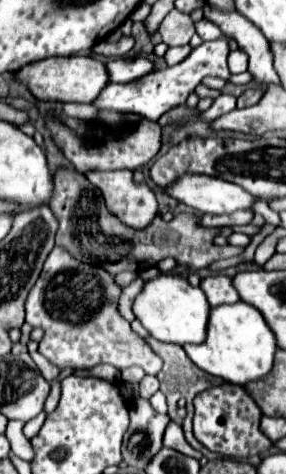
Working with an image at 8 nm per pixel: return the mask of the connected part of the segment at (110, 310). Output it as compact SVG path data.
M55 247L41 271L41 277L37 279L35 287L29 291L27 297L27 323L31 327L39 327L43 329L43 339L39 343L39 353L49 359L53 365L57 365L59 369L91 369L99 363L107 363L113 365L117 369L127 369L127 367L141 367L147 375L157 375L163 367L161 357L145 343L145 339L141 339L129 325L129 321L123 319L123 315L117 309L117 301L121 295L121 287L115 283L115 277L111 273L107 273L103 267L99 265L91 265L91 263L83 263L77 261L67 249L63 247Z

